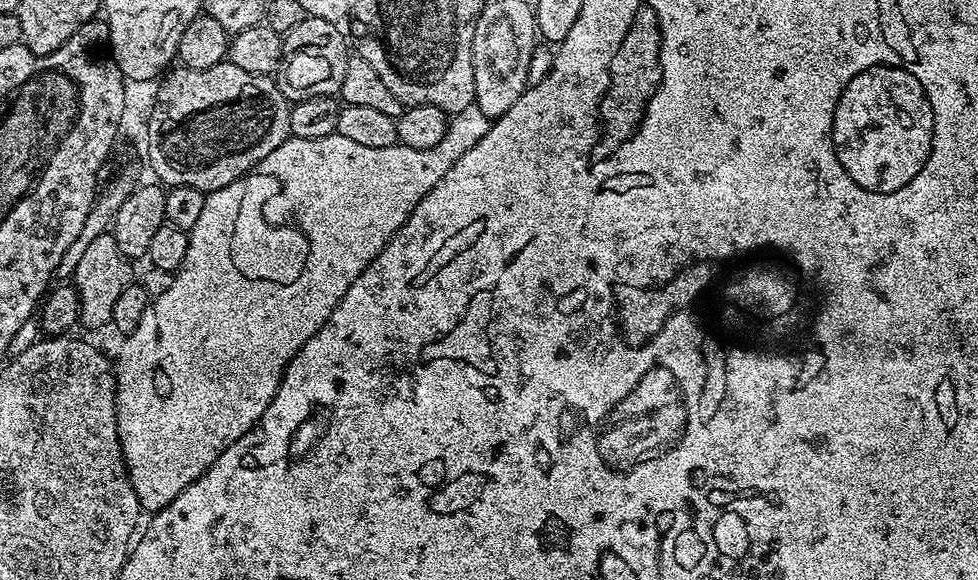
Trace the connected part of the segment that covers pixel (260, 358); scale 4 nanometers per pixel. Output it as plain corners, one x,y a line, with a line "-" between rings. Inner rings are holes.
475,106
455,113
448,121
448,129
438,142
438,146
430,146
430,150
414,150
402,143
375,148
374,146
361,146
350,138
342,138
335,134
326,138
298,138
292,136
278,150
266,154
262,162
258,162
251,172
242,178
230,182
230,186
222,186
222,190
207,193
202,206
202,214
198,222
194,222
191,232
188,233
188,249
182,266
173,275
170,290
166,294
158,294
148,301
148,309
144,315
144,323
139,324
134,332
127,333
128,348
120,352
118,360
118,438
124,455
124,465
128,468
128,477
134,484
134,494
138,494
141,509
152,508
159,510
170,506
186,486
190,486
201,476
242,434
262,418
262,414
270,406
278,386
284,377
286,366
318,334
318,330
328,321
332,311
342,302
346,290
354,286
354,278
374,262
377,254
390,242
390,238
410,218
414,206
442,182
446,170
475,146
486,138
490,127
490,118
482,114

